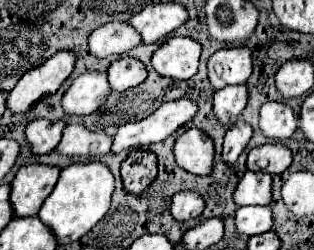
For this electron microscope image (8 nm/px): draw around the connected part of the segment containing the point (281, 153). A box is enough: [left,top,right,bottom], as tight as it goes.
[247,143,293,175]

